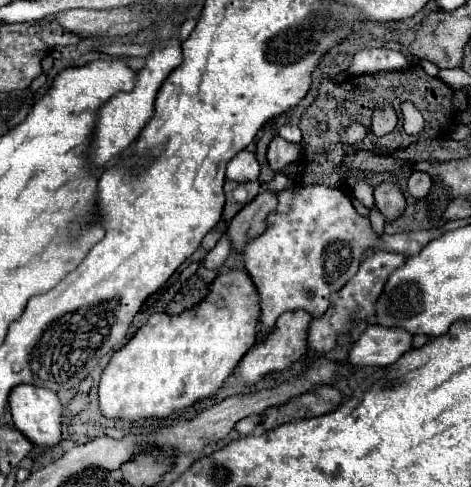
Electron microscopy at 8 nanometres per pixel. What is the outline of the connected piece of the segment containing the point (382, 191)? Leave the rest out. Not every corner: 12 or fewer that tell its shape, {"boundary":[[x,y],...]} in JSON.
{"boundary":[[396,182],[374,190],[376,208],[392,222],[404,214],[406,202]]}

